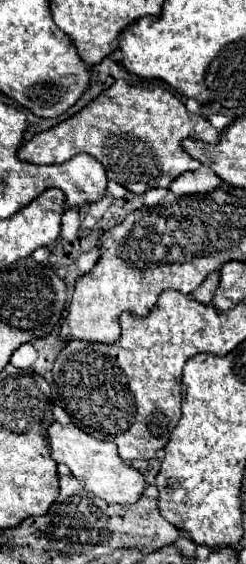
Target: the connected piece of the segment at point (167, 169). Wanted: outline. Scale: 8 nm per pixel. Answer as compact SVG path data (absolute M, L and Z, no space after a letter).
M117 80L75 116L35 134L17 150L17 158L29 164L61 164L71 156L85 152L105 166L109 180L131 192L143 194L159 186L169 188L177 176L201 166L201 162L183 152L183 138L215 144L219 132L207 122L207 118L187 112L183 102L167 88L157 84L135 86Z

